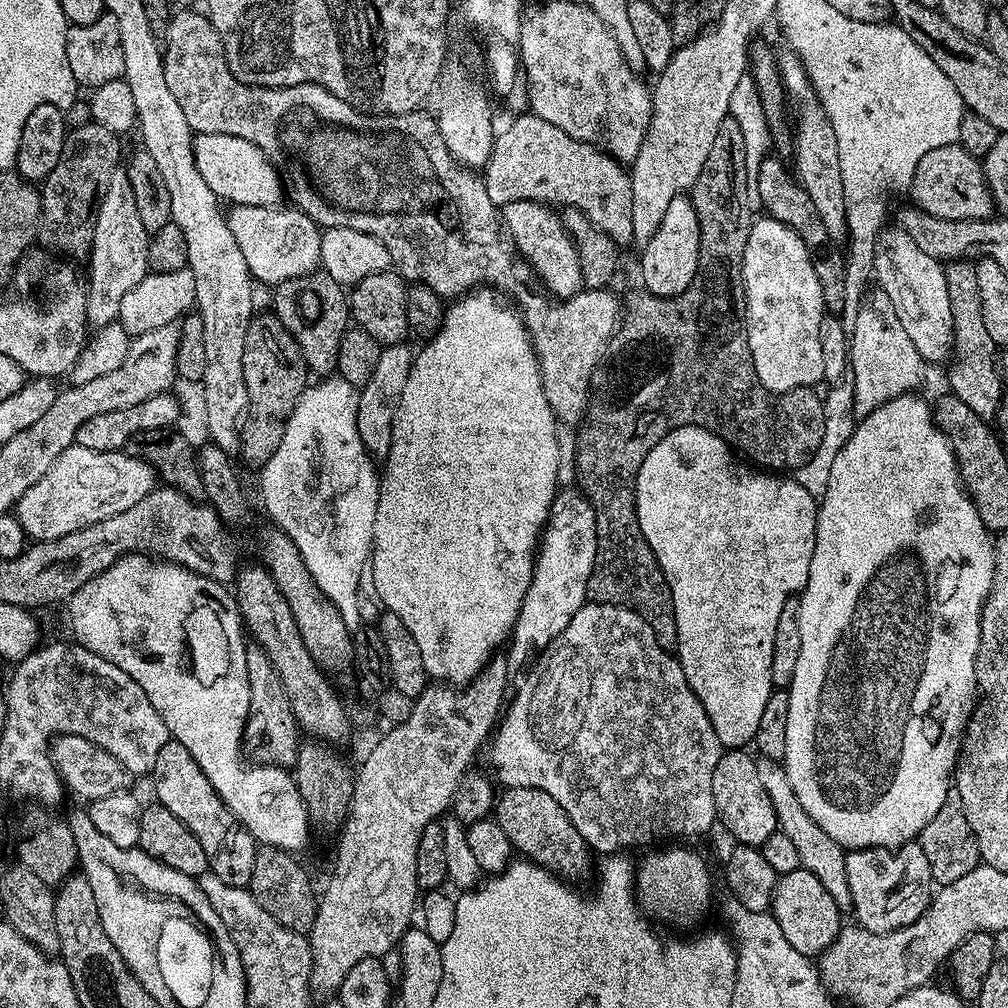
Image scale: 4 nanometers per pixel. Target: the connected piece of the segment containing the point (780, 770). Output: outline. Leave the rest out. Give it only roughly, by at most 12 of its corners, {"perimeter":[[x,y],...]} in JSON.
{"perimeter":[[781,761],[758,779],[776,827],[841,910],[852,907],[841,848],[798,802]]}

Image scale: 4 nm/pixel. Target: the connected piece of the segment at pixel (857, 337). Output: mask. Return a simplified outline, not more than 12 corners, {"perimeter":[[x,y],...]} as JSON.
{"perimeter":[[890,298],[850,324],[854,414],[869,416],[924,380],[926,361]]}

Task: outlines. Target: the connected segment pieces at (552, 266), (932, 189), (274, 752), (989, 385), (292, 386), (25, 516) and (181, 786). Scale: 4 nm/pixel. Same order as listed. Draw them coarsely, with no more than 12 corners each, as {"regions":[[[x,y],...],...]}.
{"regions":[[[519,200],[502,227],[557,301],[584,288],[576,243],[555,207]],[[959,143],[918,162],[911,196],[934,218],[994,212],[981,161]],[[246,650],[250,710],[242,748],[291,769],[302,729],[266,650]],[[975,263],[945,267],[951,395],[991,421],[1005,400]],[[253,315],[238,456],[263,468],[310,384],[298,342]],[[75,443],[14,515],[53,540],[142,502],[156,471]],[[168,739],[150,779],[206,853],[247,888],[258,847],[190,750]]]}

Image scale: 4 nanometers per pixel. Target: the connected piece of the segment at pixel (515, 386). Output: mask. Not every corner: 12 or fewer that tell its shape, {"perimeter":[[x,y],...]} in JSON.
{"perimeter":[[492,290],[415,353],[372,588],[429,677],[509,639],[558,421]]}

